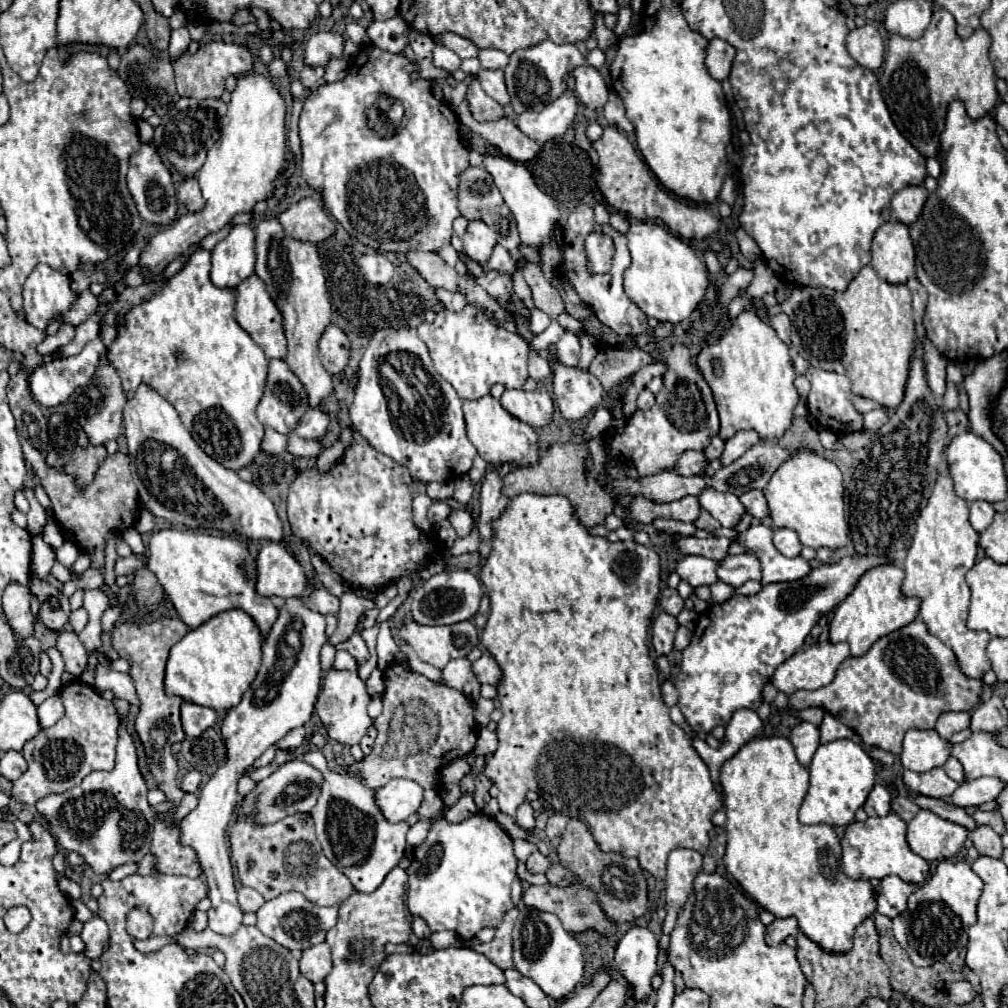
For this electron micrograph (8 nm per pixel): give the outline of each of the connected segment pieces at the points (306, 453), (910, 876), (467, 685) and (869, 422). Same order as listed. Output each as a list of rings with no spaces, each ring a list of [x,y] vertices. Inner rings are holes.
[[[293,432],[293,434],[289,434],[287,450],[293,456],[299,456],[299,458],[315,458],[317,454],[321,454],[325,450],[325,446],[321,442],[307,442],[307,440],[303,440],[301,436],[297,436]]]
[[[889,812],[881,818],[867,818],[865,822],[849,824],[845,836],[841,838],[843,872],[853,880],[881,880],[895,874],[909,884],[923,884],[929,876],[929,864],[909,848],[905,840],[905,828],[907,824],[895,812]]]
[[[457,658],[451,660],[443,670],[441,670],[443,678],[441,684],[451,686],[463,694],[467,694],[471,700],[479,698],[479,682],[471,670],[471,662],[467,658]]]
[[[875,408],[875,410],[867,412],[863,418],[865,418],[865,428],[867,428],[867,430],[873,430],[873,432],[877,432],[877,430],[889,420],[887,412],[881,410],[881,408]]]

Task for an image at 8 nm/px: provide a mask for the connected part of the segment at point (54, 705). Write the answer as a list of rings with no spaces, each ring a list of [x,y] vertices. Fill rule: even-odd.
[[[59,694],[47,698],[41,706],[37,706],[37,718],[41,728],[51,728],[63,716],[63,702]]]

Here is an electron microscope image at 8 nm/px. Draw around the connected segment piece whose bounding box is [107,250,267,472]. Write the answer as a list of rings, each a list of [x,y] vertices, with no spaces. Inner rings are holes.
[[[195,250],[185,268],[173,276],[157,296],[131,308],[119,318],[119,334],[107,356],[119,370],[127,398],[133,396],[141,382],[151,384],[179,412],[181,422],[187,426],[199,448],[225,468],[237,472],[249,466],[261,450],[263,424],[257,420],[255,408],[267,380],[267,358],[233,316],[235,292],[213,286],[209,270],[211,254],[207,250]]]

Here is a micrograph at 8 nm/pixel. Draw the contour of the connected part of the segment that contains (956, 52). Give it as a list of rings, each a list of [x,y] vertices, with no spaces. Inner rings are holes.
[[[939,8],[933,12],[933,20],[925,34],[919,40],[903,38],[893,34],[887,44],[887,54],[883,62],[883,72],[879,78],[879,84],[883,88],[883,98],[889,108],[889,114],[897,126],[897,130],[923,154],[925,158],[935,156],[939,152],[939,136],[945,126],[945,116],[947,116],[947,106],[953,100],[961,100],[965,104],[965,110],[971,120],[983,118],[989,114],[989,110],[997,104],[997,88],[995,88],[995,68],[989,60],[989,46],[991,38],[983,28],[977,28],[967,40],[961,40],[955,32],[955,18]]]

